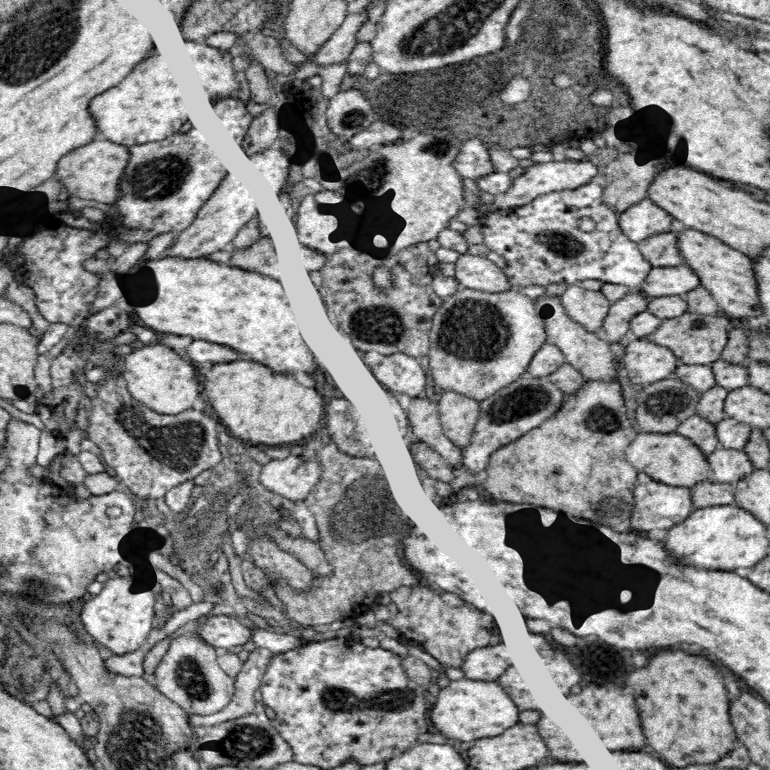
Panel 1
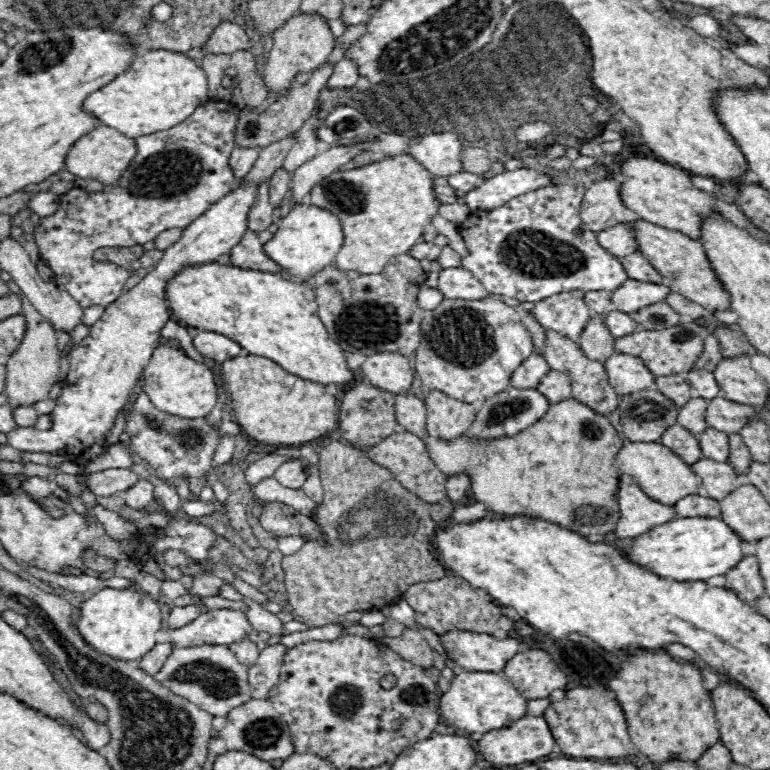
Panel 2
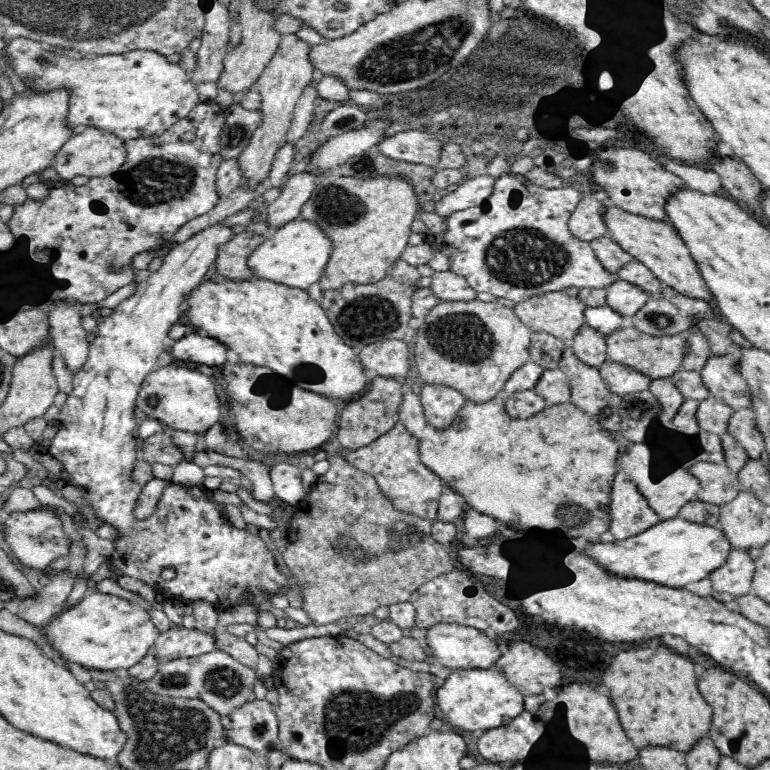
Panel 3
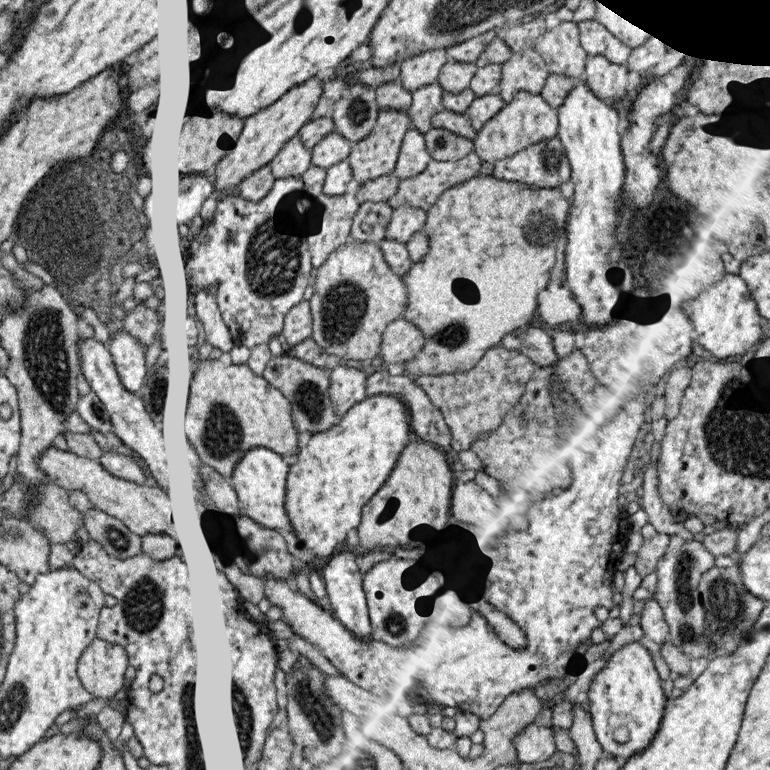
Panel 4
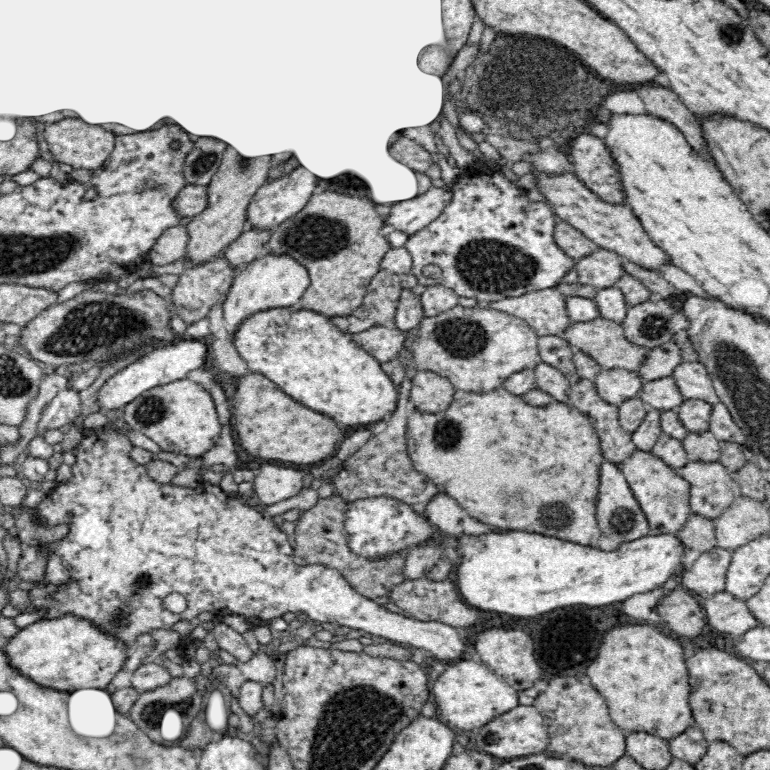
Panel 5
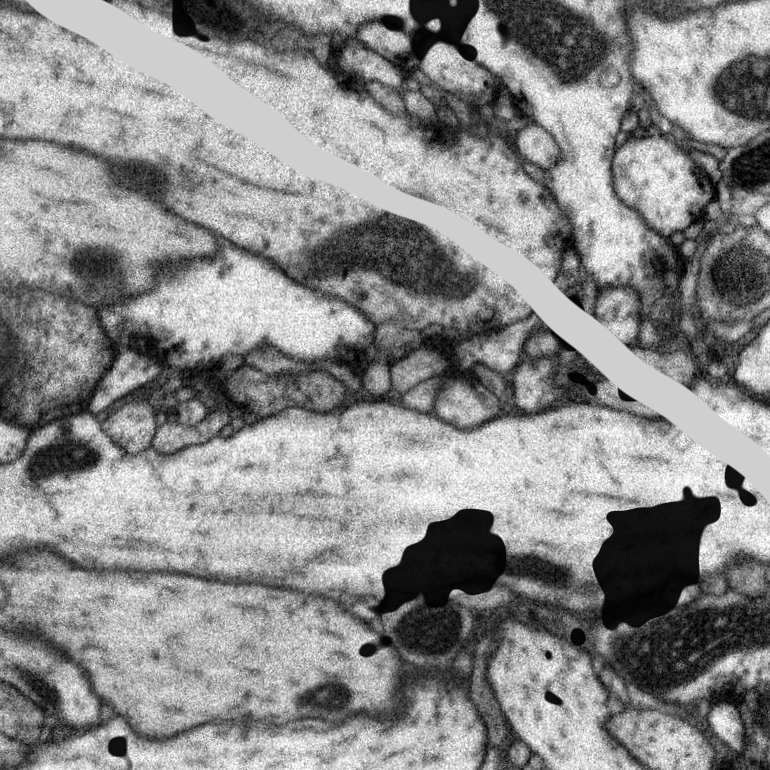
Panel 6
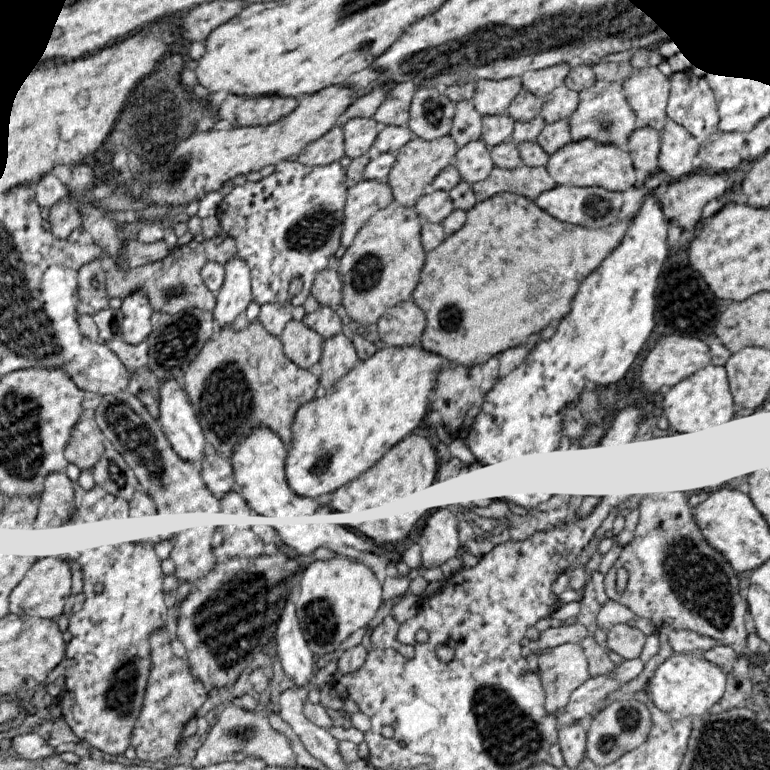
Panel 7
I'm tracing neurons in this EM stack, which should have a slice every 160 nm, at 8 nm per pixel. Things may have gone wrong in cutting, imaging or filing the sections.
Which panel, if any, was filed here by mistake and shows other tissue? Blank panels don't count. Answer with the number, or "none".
6

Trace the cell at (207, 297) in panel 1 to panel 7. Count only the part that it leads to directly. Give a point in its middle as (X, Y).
(354, 425)

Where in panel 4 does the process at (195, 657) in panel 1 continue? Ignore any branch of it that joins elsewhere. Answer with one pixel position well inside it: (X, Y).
(680, 569)

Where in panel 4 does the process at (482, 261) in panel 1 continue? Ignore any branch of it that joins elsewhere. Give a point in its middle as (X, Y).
(297, 326)

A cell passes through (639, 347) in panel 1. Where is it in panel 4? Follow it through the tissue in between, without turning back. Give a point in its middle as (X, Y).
(413, 157)

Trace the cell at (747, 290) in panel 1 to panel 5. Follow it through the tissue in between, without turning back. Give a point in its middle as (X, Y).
(612, 227)

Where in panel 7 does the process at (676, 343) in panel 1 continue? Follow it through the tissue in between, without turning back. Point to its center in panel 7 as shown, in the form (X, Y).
(415, 166)

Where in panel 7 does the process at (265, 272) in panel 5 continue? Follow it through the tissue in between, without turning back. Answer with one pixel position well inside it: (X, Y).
(260, 465)

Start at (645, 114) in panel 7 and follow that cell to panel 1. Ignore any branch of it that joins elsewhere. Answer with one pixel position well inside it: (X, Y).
(759, 494)

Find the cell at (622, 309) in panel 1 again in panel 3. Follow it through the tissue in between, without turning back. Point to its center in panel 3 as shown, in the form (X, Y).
(590, 345)

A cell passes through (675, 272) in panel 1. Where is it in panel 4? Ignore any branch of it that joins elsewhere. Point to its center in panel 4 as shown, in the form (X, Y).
(331, 148)

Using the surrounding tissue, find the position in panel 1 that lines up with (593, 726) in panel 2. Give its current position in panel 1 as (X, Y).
(603, 720)

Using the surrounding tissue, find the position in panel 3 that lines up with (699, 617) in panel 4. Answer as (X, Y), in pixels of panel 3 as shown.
(176, 704)

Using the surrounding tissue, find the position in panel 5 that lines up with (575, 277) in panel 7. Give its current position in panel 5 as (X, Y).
(541, 529)

